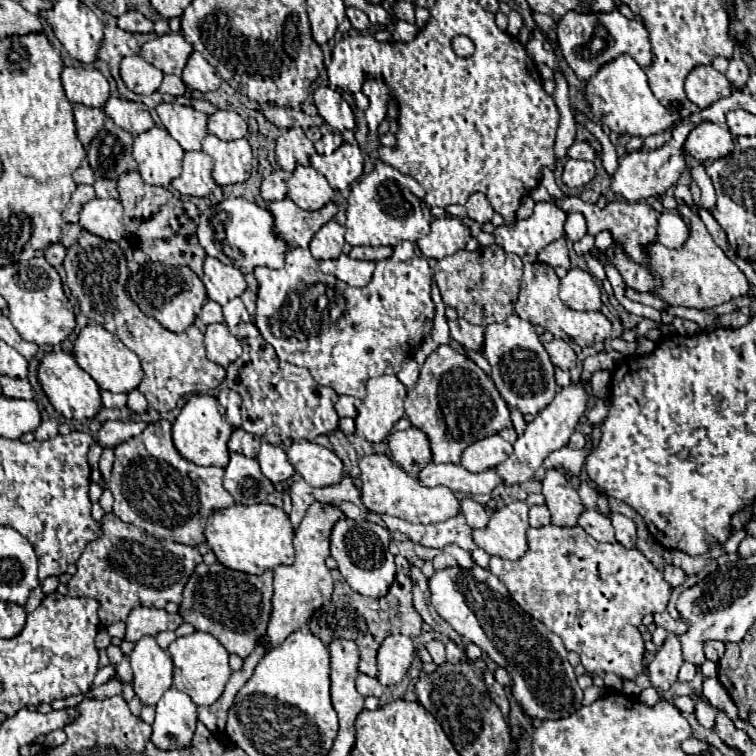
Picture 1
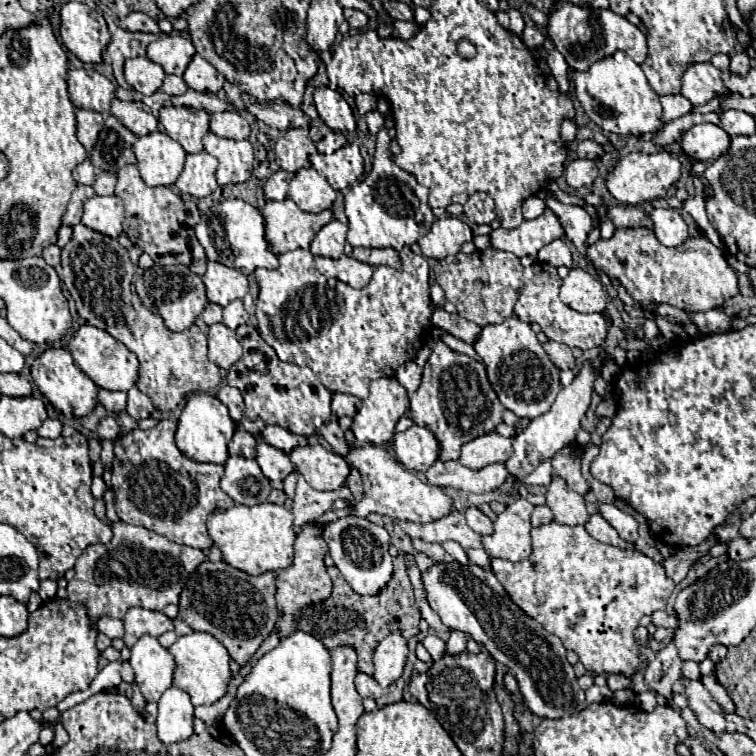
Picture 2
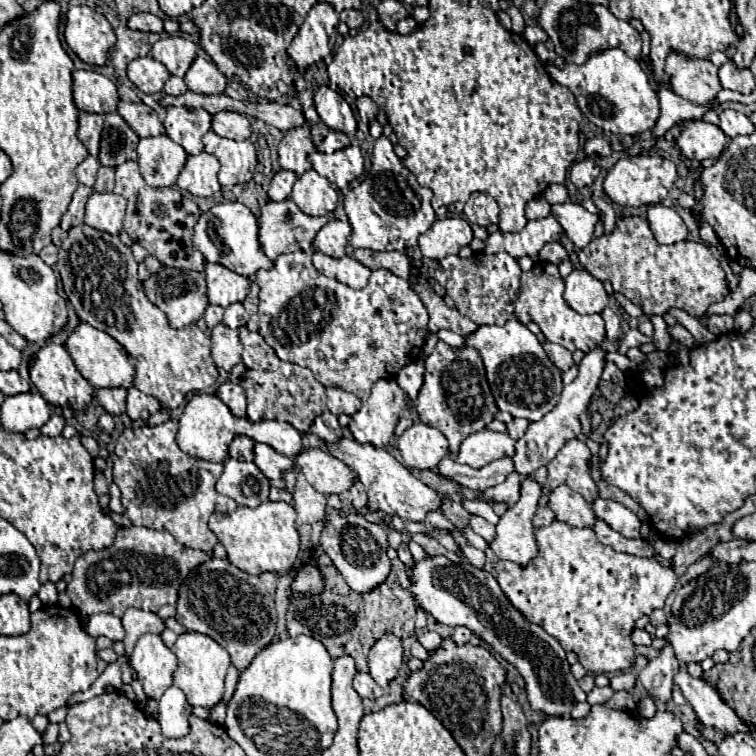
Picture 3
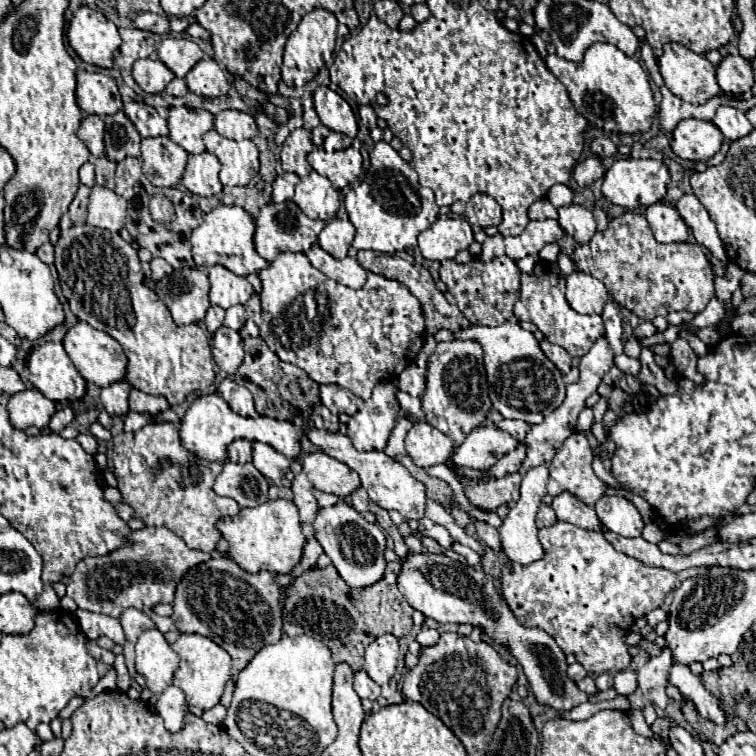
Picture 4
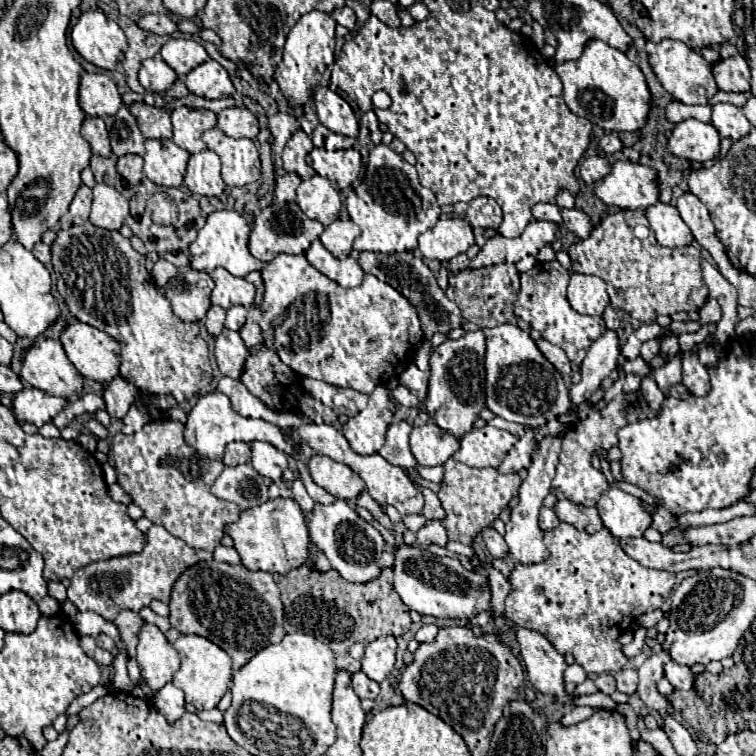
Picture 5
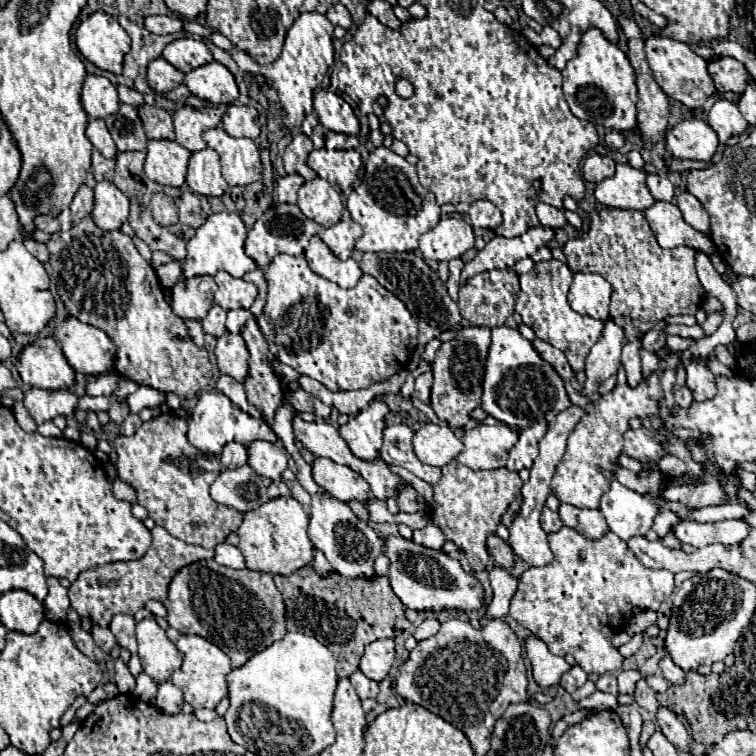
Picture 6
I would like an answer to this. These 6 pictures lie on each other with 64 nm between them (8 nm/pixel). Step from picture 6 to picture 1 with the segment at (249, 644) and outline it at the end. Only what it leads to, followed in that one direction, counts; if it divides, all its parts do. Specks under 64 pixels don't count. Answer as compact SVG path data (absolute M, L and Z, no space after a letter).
M204 562L194 570L184 588L184 602L180 616L196 630L212 634L230 654L248 658L256 642L264 636L272 610L272 570L260 576L230 570L222 564L206 566Z

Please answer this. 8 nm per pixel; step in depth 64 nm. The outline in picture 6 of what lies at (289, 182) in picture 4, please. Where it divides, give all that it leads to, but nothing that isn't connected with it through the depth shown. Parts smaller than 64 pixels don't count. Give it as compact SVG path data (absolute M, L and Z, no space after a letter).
M286 174L284 178L278 180L276 184L276 196L280 202L294 204L296 202L296 192L304 184L304 178L298 174Z

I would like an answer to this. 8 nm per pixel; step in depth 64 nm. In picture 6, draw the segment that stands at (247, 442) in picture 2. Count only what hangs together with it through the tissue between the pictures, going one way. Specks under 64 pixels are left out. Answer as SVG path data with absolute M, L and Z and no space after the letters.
M230 442L224 446L224 452L220 456L222 468L236 468L236 466L244 466L248 462L248 448L244 444L238 442Z

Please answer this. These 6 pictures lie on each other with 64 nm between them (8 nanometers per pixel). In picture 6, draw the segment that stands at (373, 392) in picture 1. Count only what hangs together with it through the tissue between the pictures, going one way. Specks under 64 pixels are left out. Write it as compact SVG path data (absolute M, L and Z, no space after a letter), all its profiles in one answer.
M374 398L370 406L352 416L348 424L340 426L340 436L350 446L352 454L362 460L374 460L382 446L382 432L384 432L384 418L390 412L384 400Z

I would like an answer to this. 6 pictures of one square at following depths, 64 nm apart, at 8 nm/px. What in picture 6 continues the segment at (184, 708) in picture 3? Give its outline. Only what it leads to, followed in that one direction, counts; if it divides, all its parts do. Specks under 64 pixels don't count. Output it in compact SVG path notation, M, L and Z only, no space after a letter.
M170 680L158 686L156 696L156 708L166 710L166 714L178 714L182 710L182 692L178 686L174 686Z

